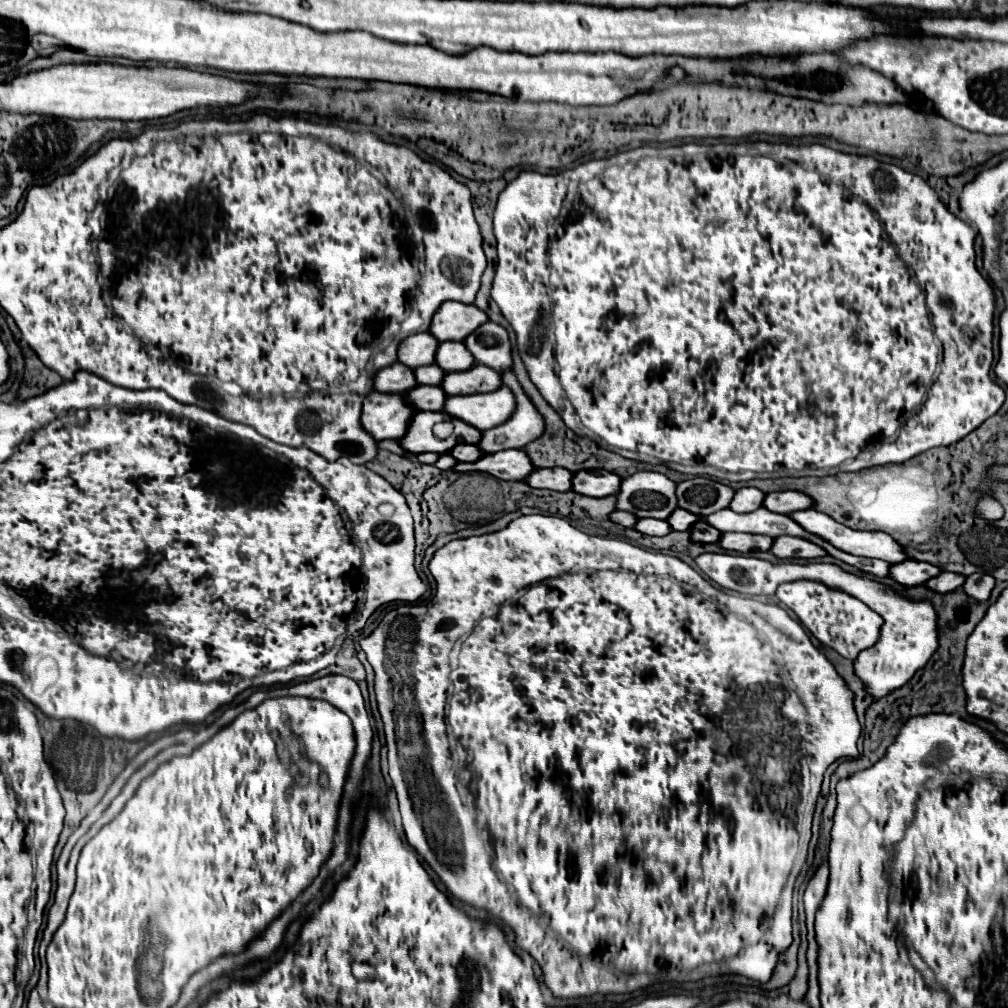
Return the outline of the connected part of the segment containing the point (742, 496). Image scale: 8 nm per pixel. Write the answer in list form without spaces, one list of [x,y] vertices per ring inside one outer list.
[[[740,488],[736,490],[736,496],[732,498],[730,508],[738,514],[754,512],[762,506],[762,500],[764,500],[764,494],[758,488]]]

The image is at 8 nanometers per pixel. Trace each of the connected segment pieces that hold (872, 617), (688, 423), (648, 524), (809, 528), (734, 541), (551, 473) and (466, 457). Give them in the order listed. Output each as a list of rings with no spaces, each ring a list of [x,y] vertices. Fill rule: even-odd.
[[[810,580],[788,582],[788,584],[780,586],[776,596],[782,604],[786,604],[800,618],[800,622],[824,646],[834,648],[840,656],[844,656],[848,660],[856,660],[856,656],[864,648],[870,648],[872,644],[876,644],[876,640],[880,636],[882,618],[876,612],[872,612],[866,604],[862,604],[860,600],[856,600],[844,592],[824,588],[824,584],[820,584],[820,582],[810,582]]]
[[[689,142],[676,148],[650,148],[650,146],[642,146],[638,150],[630,150],[630,152],[622,152],[616,154],[612,158],[604,158],[604,160],[590,160],[586,164],[580,164],[578,168],[572,170],[564,170],[560,174],[540,174],[540,172],[530,172],[524,170],[518,174],[518,178],[514,178],[498,196],[498,204],[496,204],[496,212],[494,212],[494,236],[496,236],[496,254],[498,254],[498,262],[496,262],[496,276],[492,280],[492,290],[490,296],[492,300],[498,304],[500,312],[504,314],[504,318],[510,322],[510,326],[514,328],[514,332],[518,334],[516,342],[518,342],[518,354],[524,362],[524,366],[528,368],[528,376],[530,380],[536,384],[536,388],[540,390],[540,394],[544,396],[544,400],[548,400],[548,404],[560,414],[560,418],[564,420],[564,424],[576,434],[576,436],[588,436],[588,438],[596,438],[596,442],[600,446],[604,446],[606,450],[620,454],[625,458],[638,462],[648,462],[652,465],[664,464],[670,469],[676,470],[683,474],[692,476],[707,476],[717,480],[724,480],[730,482],[749,481],[752,478],[751,472],[756,474],[794,474],[802,472],[802,470],[814,470],[810,476],[832,476],[836,472],[858,472],[864,468],[872,468],[872,466],[884,466],[884,464],[900,464],[906,462],[930,448],[936,446],[950,446],[958,440],[962,440],[964,436],[968,436],[972,430],[976,430],[984,420],[988,420],[990,416],[994,416],[1000,406],[1006,400],[1004,390],[990,378],[990,368],[992,368],[992,360],[994,360],[994,352],[992,352],[992,338],[994,338],[994,310],[996,310],[996,296],[994,290],[990,286],[990,282],[978,272],[976,268],[976,250],[974,250],[974,240],[976,240],[976,232],[972,230],[972,226],[960,218],[956,218],[936,196],[936,192],[916,174],[910,174],[894,164],[882,164],[874,158],[866,158],[866,156],[856,156],[856,154],[842,154],[836,152],[828,146],[820,146],[820,144],[812,144],[812,146],[790,146],[790,144],[716,144],[716,146],[700,146],[700,144]],[[574,180],[582,180],[582,188],[588,186],[588,208],[582,208],[582,192],[580,192],[580,184]],[[572,186],[578,186],[578,190],[572,194]],[[934,336],[938,336],[942,340],[942,362],[940,362],[940,374],[936,380],[932,380],[934,370],[938,366],[938,344],[934,342]],[[558,366],[558,370],[552,372],[552,368]]]
[[[652,518],[638,520],[634,530],[642,532],[642,534],[648,534],[648,536],[666,536],[670,532],[666,520],[652,520]]]
[[[798,510],[798,512],[792,512],[788,514],[796,524],[800,524],[806,532],[810,534],[816,534],[820,538],[824,538],[826,542],[830,542],[832,546],[840,548],[842,552],[848,552],[848,554],[854,554],[854,556],[866,556],[866,558],[878,558],[878,560],[884,560],[888,564],[896,564],[896,562],[904,562],[906,556],[904,556],[904,550],[894,542],[894,538],[890,538],[888,534],[884,532],[860,532],[860,530],[852,530],[848,526],[842,526],[838,524],[834,518],[830,518],[828,514],[822,514],[822,512],[816,512],[816,510]]]
[[[722,534],[718,544],[724,548],[724,550],[732,550],[732,552],[740,552],[740,554],[746,554],[746,552],[752,552],[752,550],[760,550],[760,552],[766,552],[770,546],[772,546],[774,540],[768,540],[768,536],[752,536],[752,534]]]
[[[542,468],[542,470],[534,470],[524,478],[524,482],[532,488],[548,488],[556,492],[570,490],[570,480],[572,480],[572,472],[564,468],[550,468],[550,470]]]
[[[458,444],[448,454],[454,456],[458,462],[474,462],[474,460],[478,460],[482,456],[482,452],[472,444]]]

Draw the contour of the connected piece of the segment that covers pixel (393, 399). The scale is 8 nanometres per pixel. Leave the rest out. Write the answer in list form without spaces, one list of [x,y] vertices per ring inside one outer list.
[[[370,392],[362,406],[362,428],[376,440],[400,440],[408,430],[414,410],[404,404],[400,394]]]

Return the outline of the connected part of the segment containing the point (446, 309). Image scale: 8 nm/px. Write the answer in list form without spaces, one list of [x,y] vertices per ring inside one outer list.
[[[444,302],[436,314],[432,316],[430,334],[438,342],[462,342],[468,332],[474,332],[480,324],[488,322],[488,316],[478,310],[474,304],[460,304],[460,302]]]

